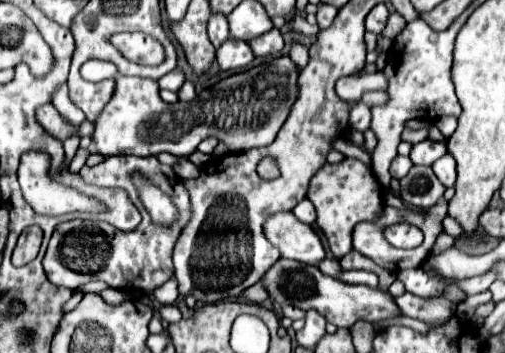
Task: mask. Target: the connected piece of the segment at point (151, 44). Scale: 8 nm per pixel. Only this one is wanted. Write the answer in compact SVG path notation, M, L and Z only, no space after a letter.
M117 33L109 39L125 59L139 65L159 65L165 61L163 45L145 33Z

